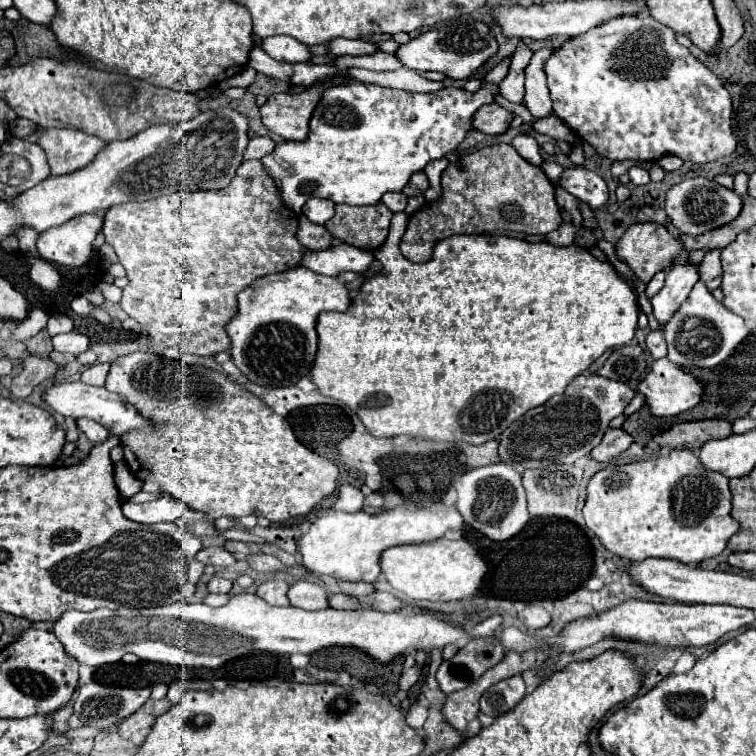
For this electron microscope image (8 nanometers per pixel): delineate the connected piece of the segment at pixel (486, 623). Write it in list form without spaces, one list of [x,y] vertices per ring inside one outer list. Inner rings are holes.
[[[491,615],[491,617],[487,617],[487,619],[483,619],[481,623],[477,623],[473,629],[471,629],[471,633],[475,635],[493,635],[495,633],[495,629],[501,625],[501,615]]]

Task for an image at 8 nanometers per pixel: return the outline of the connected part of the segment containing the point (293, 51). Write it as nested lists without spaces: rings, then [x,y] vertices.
[[[285,35],[267,37],[259,43],[259,47],[265,53],[269,53],[273,59],[288,63],[307,62],[312,56],[307,45],[293,41],[293,37],[285,37]]]

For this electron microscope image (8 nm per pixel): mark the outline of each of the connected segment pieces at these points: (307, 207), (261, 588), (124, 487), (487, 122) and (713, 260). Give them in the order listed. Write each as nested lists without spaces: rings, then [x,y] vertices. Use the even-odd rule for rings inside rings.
[[[313,197],[303,205],[301,211],[309,221],[313,221],[317,225],[325,225],[329,221],[329,217],[333,217],[333,213],[335,213],[335,203],[329,199]]]
[[[269,579],[263,581],[261,585],[257,585],[257,595],[263,597],[269,605],[279,605],[279,607],[287,607],[289,599],[287,599],[287,591],[289,591],[289,583],[281,581],[281,579]]]
[[[125,461],[115,463],[115,483],[117,483],[121,497],[125,497],[125,499],[139,493],[141,485],[143,485],[141,481],[137,481],[137,477],[133,477],[133,473],[129,473],[129,467],[125,465]]]
[[[499,103],[483,105],[473,119],[473,127],[485,135],[499,135],[509,129],[509,123],[513,121],[515,113],[501,107]]]
[[[713,249],[713,251],[709,251],[705,257],[703,257],[703,261],[699,263],[699,279],[707,285],[707,289],[709,291],[713,291],[713,289],[717,289],[719,285],[721,285],[721,259],[719,259],[719,255],[721,255],[721,251],[719,249]]]

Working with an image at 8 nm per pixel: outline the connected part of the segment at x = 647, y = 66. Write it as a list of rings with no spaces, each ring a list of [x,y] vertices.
[[[651,15],[615,17],[589,29],[561,49],[553,51],[545,63],[553,111],[601,155],[621,161],[657,161],[665,153],[675,153],[683,161],[711,163],[731,155],[737,139],[731,129],[731,97],[721,81],[691,51],[677,43],[675,31],[655,21]]]

